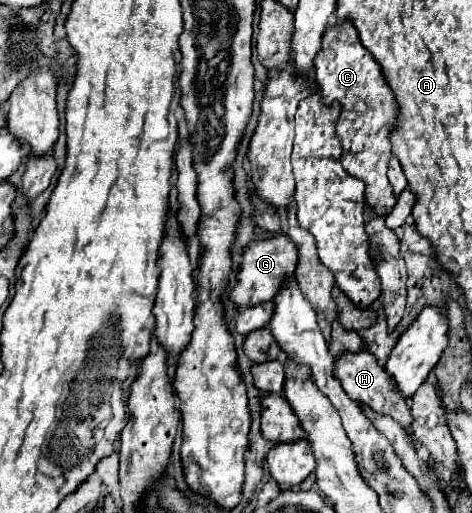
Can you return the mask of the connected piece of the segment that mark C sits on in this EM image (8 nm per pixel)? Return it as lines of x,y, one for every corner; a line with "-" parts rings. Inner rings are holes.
351,20
333,24
323,34
323,44
315,56
317,84
321,101
326,106
335,101
341,103
343,110
337,122
337,136
343,146
341,164
353,176
367,184
365,200
375,212
389,212
395,204
393,188
387,180
387,168
391,158
391,130
397,122
397,102
387,86
379,64
359,42
359,34

